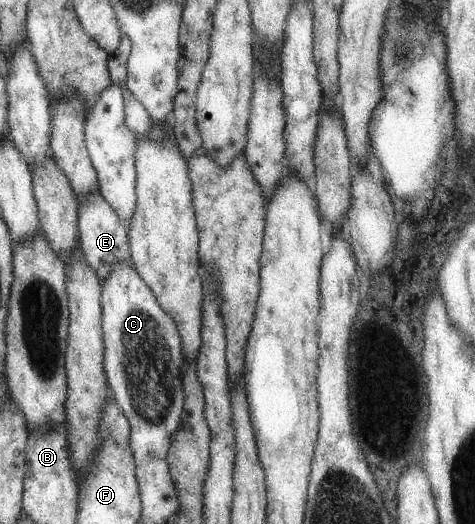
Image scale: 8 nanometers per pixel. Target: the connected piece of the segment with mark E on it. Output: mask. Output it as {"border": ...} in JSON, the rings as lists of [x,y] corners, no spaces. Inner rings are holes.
{"border":[[[94,192],[88,194],[83,200],[78,201],[78,214],[76,226],[78,229],[78,247],[83,252],[84,260],[96,273],[99,281],[103,280],[111,271],[114,264],[129,261],[128,256],[128,231],[121,223],[119,216],[111,209],[111,206]]]}

